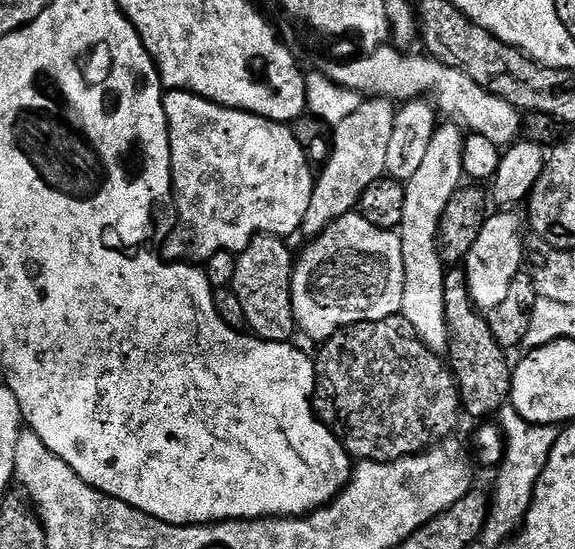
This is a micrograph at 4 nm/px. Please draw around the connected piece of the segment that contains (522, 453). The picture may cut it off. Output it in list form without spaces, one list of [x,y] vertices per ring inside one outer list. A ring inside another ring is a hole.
[[[556,427],[552,432],[513,432],[513,436],[505,437],[505,456],[495,474],[497,476],[490,495],[487,523],[505,524],[509,516],[519,516],[519,520],[525,523],[526,514],[532,509],[533,492],[548,467],[550,452],[556,447],[558,439]],[[493,516],[501,516],[501,520],[493,520]]]

